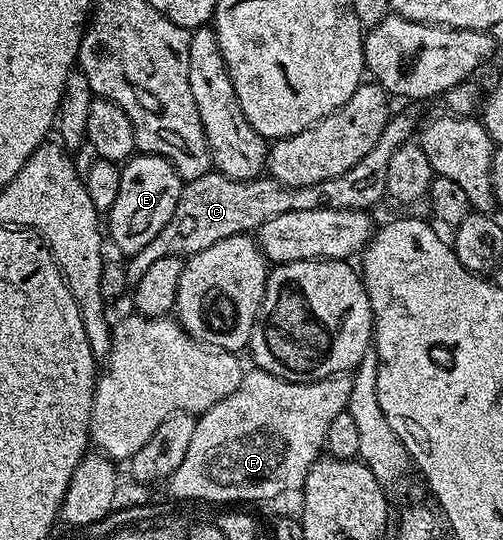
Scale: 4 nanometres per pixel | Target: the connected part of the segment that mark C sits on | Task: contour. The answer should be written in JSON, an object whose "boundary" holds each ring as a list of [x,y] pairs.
{"boundary":[[[410,111],[391,114],[380,133],[380,141],[376,141],[376,145],[372,145],[372,149],[368,149],[352,169],[336,177],[328,177],[328,181],[316,181],[316,185],[287,188],[269,177],[230,179],[213,169],[204,177],[189,180],[183,186],[180,201],[176,201],[176,209],[168,225],[164,225],[164,229],[160,229],[160,233],[140,249],[140,253],[125,260],[127,284],[138,283],[144,272],[160,257],[195,255],[200,253],[200,249],[208,249],[208,245],[216,245],[216,241],[224,237],[257,232],[264,221],[272,221],[272,217],[280,217],[280,213],[300,209],[371,209],[386,195],[386,173],[392,153],[411,142],[419,127],[420,120]]]}

